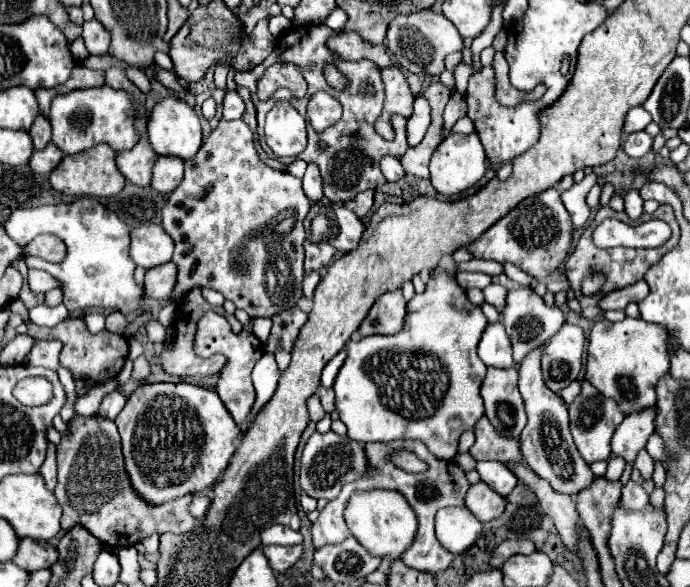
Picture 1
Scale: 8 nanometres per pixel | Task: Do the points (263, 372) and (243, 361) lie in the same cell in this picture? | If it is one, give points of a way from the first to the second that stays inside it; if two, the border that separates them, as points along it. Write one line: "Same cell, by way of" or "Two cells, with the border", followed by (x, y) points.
Two cells, with the border (247, 422), (256, 402), (256, 390), (254, 389), (251, 372), (254, 370), (256, 363), (263, 357), (264, 352)

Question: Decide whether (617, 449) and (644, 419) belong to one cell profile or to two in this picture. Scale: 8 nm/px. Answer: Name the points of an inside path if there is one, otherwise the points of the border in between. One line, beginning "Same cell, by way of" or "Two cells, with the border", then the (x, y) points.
Same cell, by way of (618, 444)

